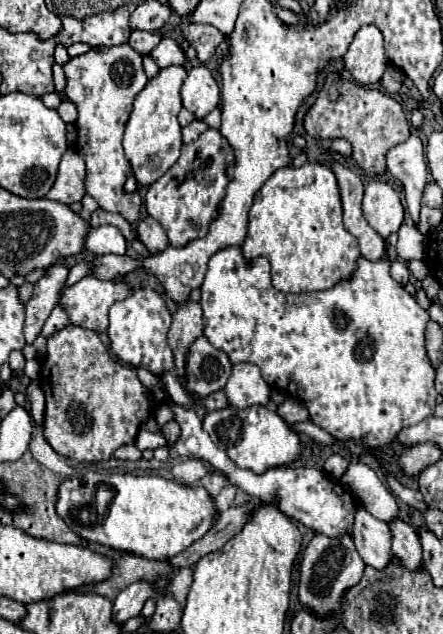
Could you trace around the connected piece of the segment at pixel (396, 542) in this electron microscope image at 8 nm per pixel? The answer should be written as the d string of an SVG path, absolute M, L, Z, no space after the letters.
M399 517L389 523L391 531L391 551L395 557L401 559L401 563L407 569L419 569L421 567L421 543L415 533L415 529L407 523L403 523Z

